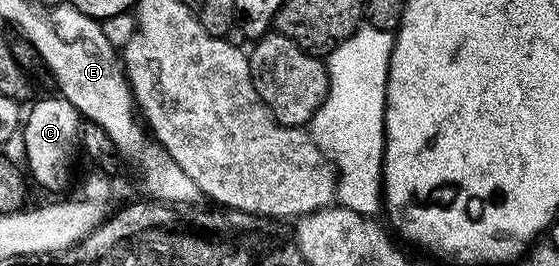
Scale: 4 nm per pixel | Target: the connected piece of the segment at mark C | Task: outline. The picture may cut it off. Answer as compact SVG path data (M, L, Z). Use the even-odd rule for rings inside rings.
M61 96L53 97L39 97L29 107L31 110L27 114L25 111L24 121L20 126L20 137L26 149L24 163L26 162L25 169L28 174L30 169L31 176L46 190L62 190L70 182L74 149L77 151L80 146L80 115L68 100Z

